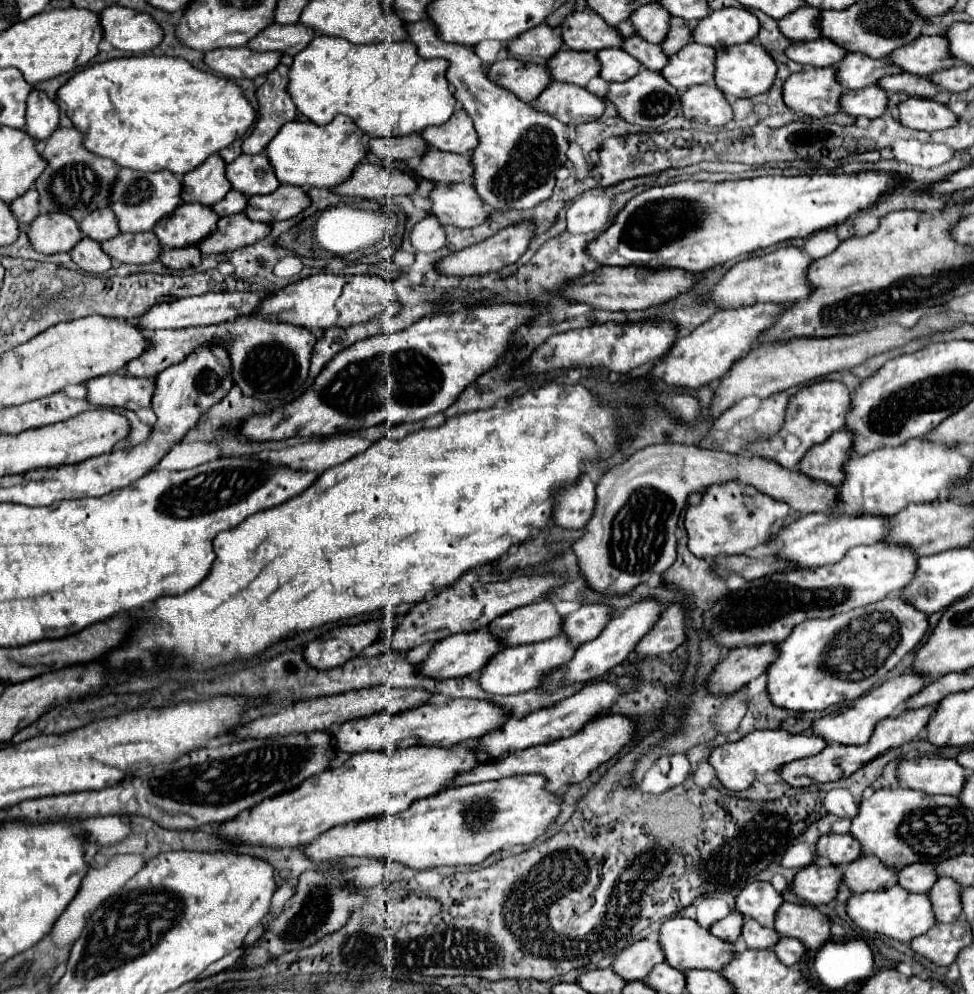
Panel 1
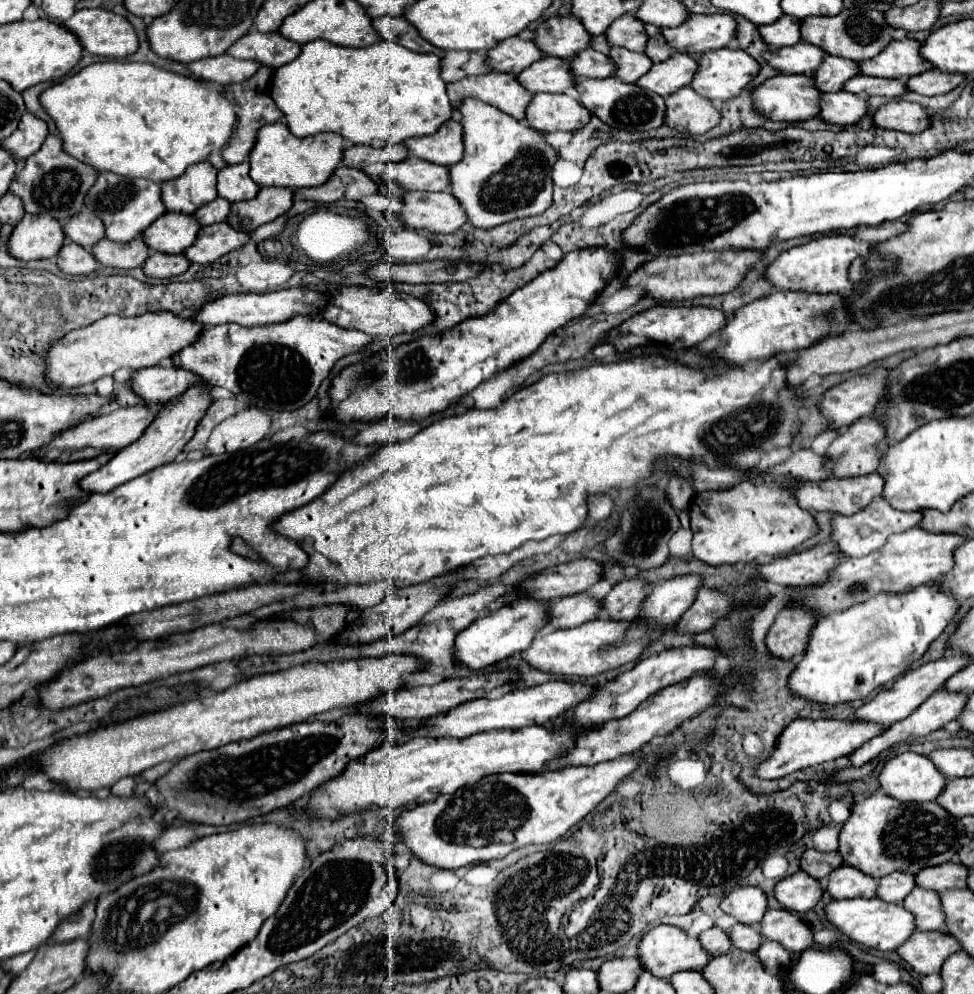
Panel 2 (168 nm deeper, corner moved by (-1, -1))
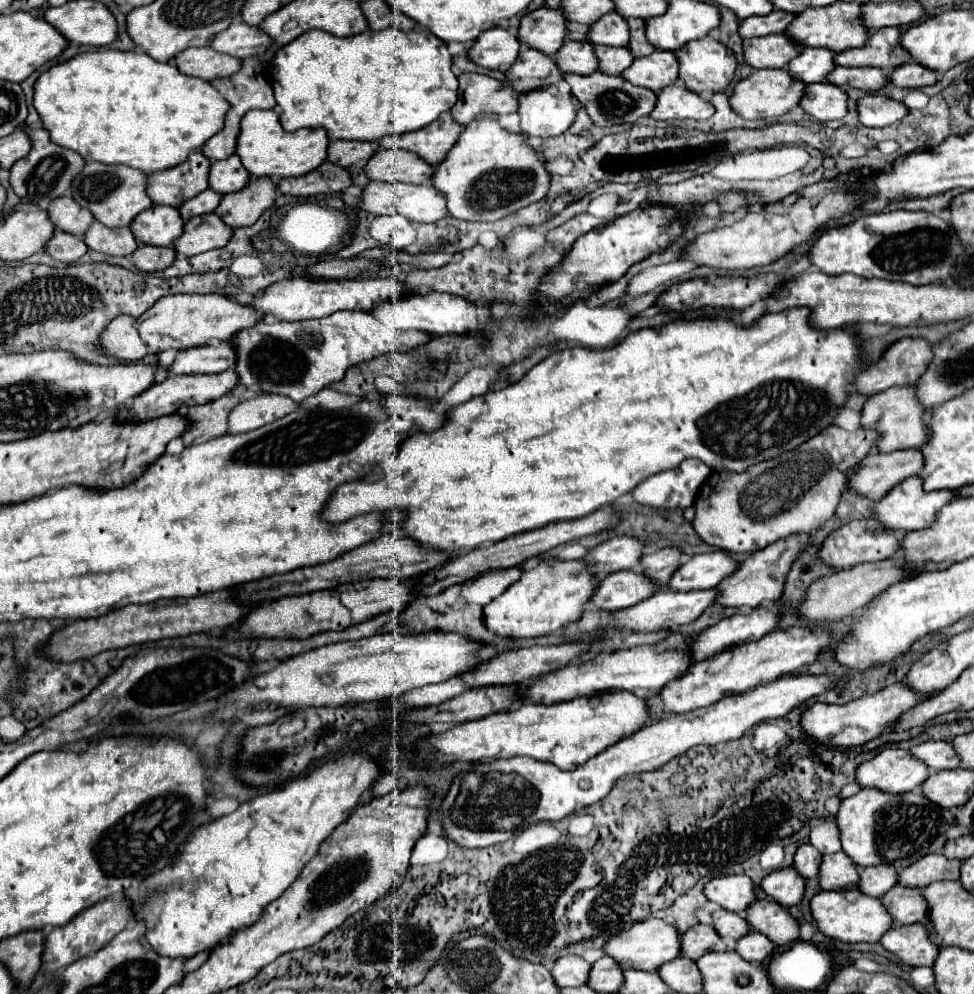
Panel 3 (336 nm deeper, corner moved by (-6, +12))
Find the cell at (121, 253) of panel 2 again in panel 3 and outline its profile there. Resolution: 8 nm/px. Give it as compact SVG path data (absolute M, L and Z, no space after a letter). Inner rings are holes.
M93 221L93 225L85 233L85 243L93 251L99 251L105 255L123 255L123 257L131 255L139 247L139 243L133 237L133 231L129 227L109 229L109 227L101 225L99 221Z

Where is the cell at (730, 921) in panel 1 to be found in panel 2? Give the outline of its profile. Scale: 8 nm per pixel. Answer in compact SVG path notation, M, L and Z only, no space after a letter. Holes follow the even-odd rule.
M710 928L710 930L704 930L700 936L700 946L710 954L710 956L720 956L720 954L726 954L730 950L730 942L728 942L728 936L724 934L724 930L720 928Z

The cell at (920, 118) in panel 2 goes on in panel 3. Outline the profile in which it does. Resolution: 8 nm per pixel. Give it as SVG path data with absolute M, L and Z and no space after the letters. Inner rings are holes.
M867 95L859 99L857 109L859 123L865 127L887 127L895 121L901 121L909 113L905 103L885 95Z

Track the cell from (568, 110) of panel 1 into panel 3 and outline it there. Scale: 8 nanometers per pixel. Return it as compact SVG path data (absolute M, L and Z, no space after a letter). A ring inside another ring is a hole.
M555 85L519 95L521 133L531 137L561 135L573 125L577 111L577 99Z

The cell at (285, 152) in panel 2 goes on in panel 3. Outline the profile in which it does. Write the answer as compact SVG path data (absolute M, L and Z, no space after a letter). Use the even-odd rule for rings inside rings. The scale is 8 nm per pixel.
M249 111L241 121L241 133L237 137L237 155L241 157L245 169L255 177L275 177L283 179L289 175L307 175L315 171L327 159L329 137L325 129L297 129L293 133L285 131L279 123L277 111ZM287 171L287 173L285 173ZM303 171L303 173L289 173Z

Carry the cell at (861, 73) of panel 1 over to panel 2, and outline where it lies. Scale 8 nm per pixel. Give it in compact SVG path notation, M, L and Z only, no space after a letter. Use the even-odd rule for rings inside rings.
M824 56L820 68L812 74L814 86L820 92L838 92L842 84L858 74L858 64L838 56Z

